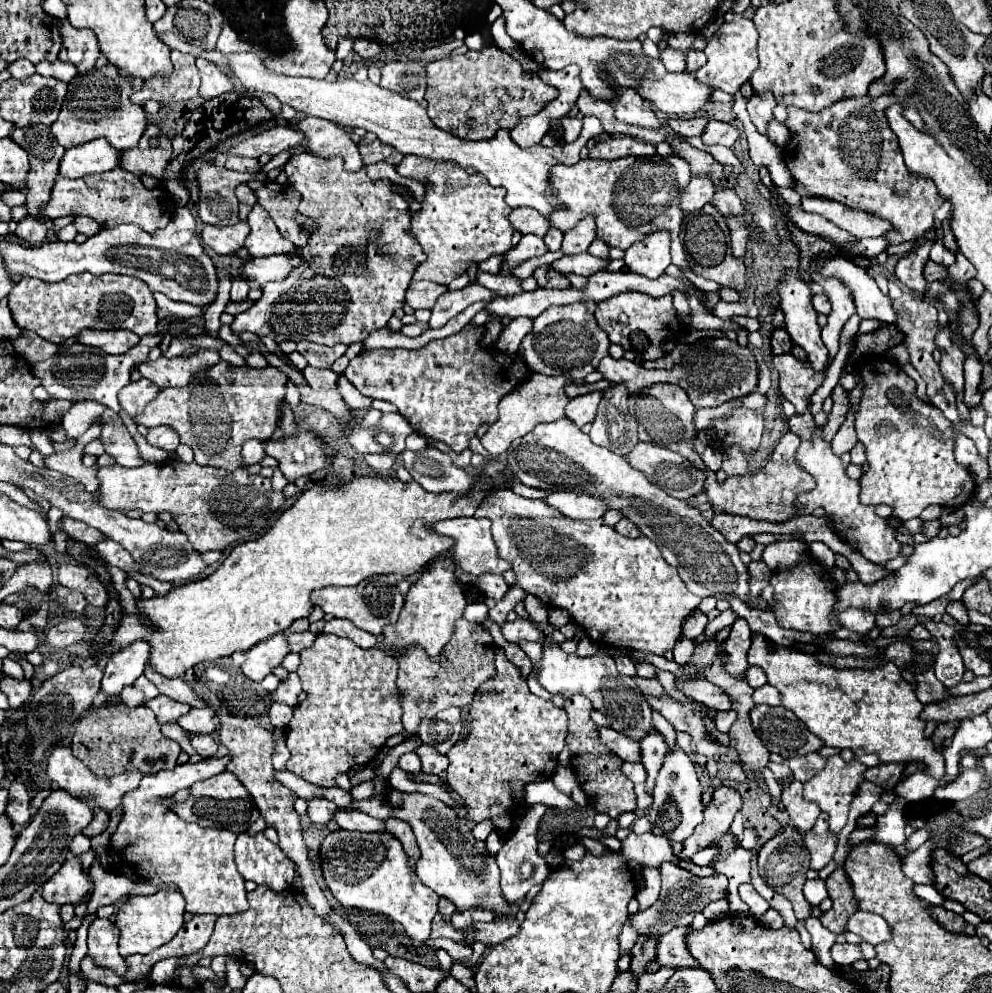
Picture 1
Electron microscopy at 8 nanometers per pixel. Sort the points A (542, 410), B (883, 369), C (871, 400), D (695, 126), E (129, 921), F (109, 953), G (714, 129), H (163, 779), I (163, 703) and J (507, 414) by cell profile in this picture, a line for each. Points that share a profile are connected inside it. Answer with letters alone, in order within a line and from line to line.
A J
B C
D
E
F
G
H
I

